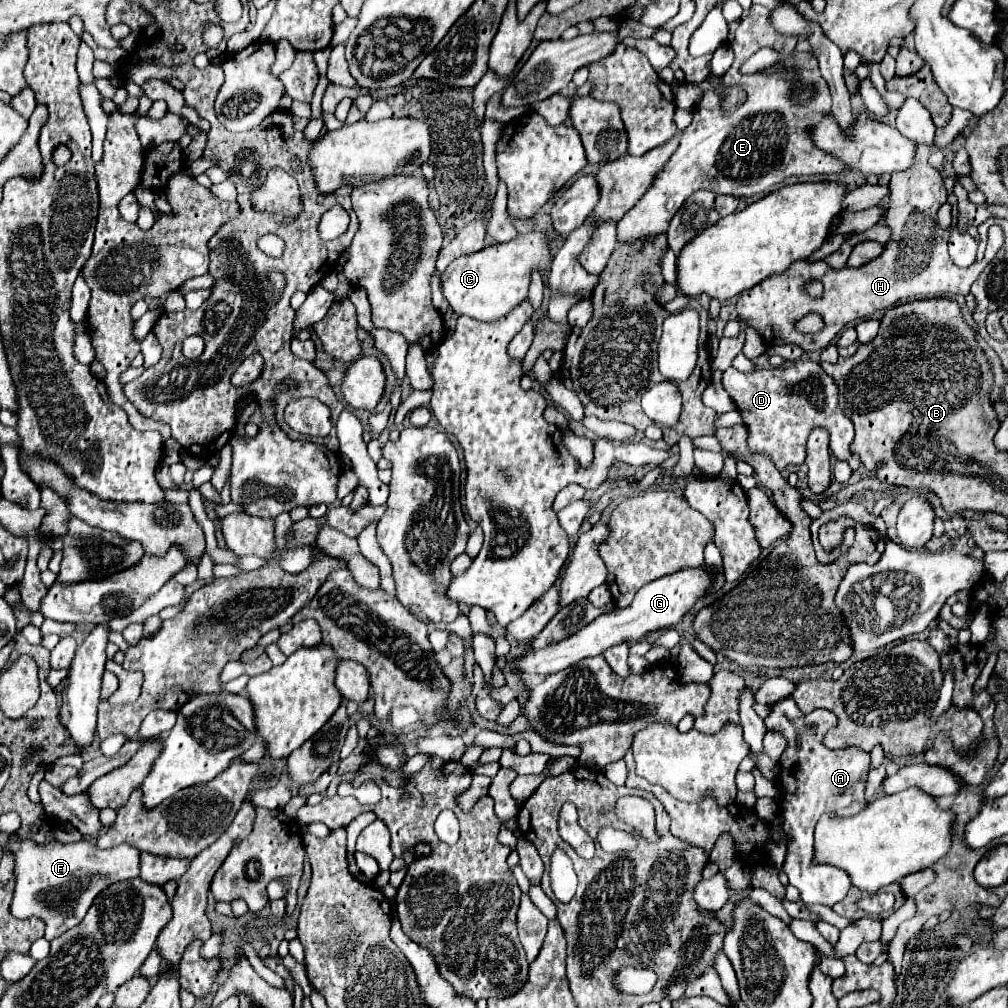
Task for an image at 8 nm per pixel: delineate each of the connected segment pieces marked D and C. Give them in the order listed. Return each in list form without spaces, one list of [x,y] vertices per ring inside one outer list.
[[[800,361],[790,367],[776,367],[770,371],[760,369],[756,373],[740,373],[730,367],[724,371],[722,385],[736,403],[736,409],[748,427],[750,451],[768,455],[778,471],[784,471],[788,465],[804,465],[806,439],[814,427],[828,429],[830,451],[834,457],[850,461],[852,453],[848,445],[852,443],[854,427],[838,407],[838,385],[822,371],[820,363]]]
[[[532,231],[518,235],[508,243],[490,245],[478,253],[454,259],[454,263],[450,263],[450,267],[440,275],[442,291],[458,315],[468,315],[478,321],[498,321],[518,307],[518,303],[528,299],[532,271],[546,271],[550,261],[552,251],[548,235],[542,231]]]

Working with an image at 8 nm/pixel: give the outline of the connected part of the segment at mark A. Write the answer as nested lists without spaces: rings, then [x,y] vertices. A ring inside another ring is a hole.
[[[782,699],[770,707],[768,717],[764,719],[766,729],[772,733],[780,733],[788,739],[788,748],[780,757],[780,773],[776,775],[774,783],[778,787],[778,813],[782,829],[788,837],[786,859],[784,859],[784,873],[788,881],[800,889],[804,903],[820,903],[832,907],[834,903],[842,901],[850,889],[850,875],[834,867],[830,863],[814,863],[814,825],[824,813],[834,813],[838,817],[852,817],[862,807],[866,807],[864,789],[866,777],[870,771],[870,755],[860,747],[846,747],[838,751],[830,751],[822,745],[824,735],[838,725],[834,713],[826,709],[814,709],[810,715],[800,715],[800,709],[794,707],[794,699]],[[804,725],[816,725],[816,735],[806,735]]]

